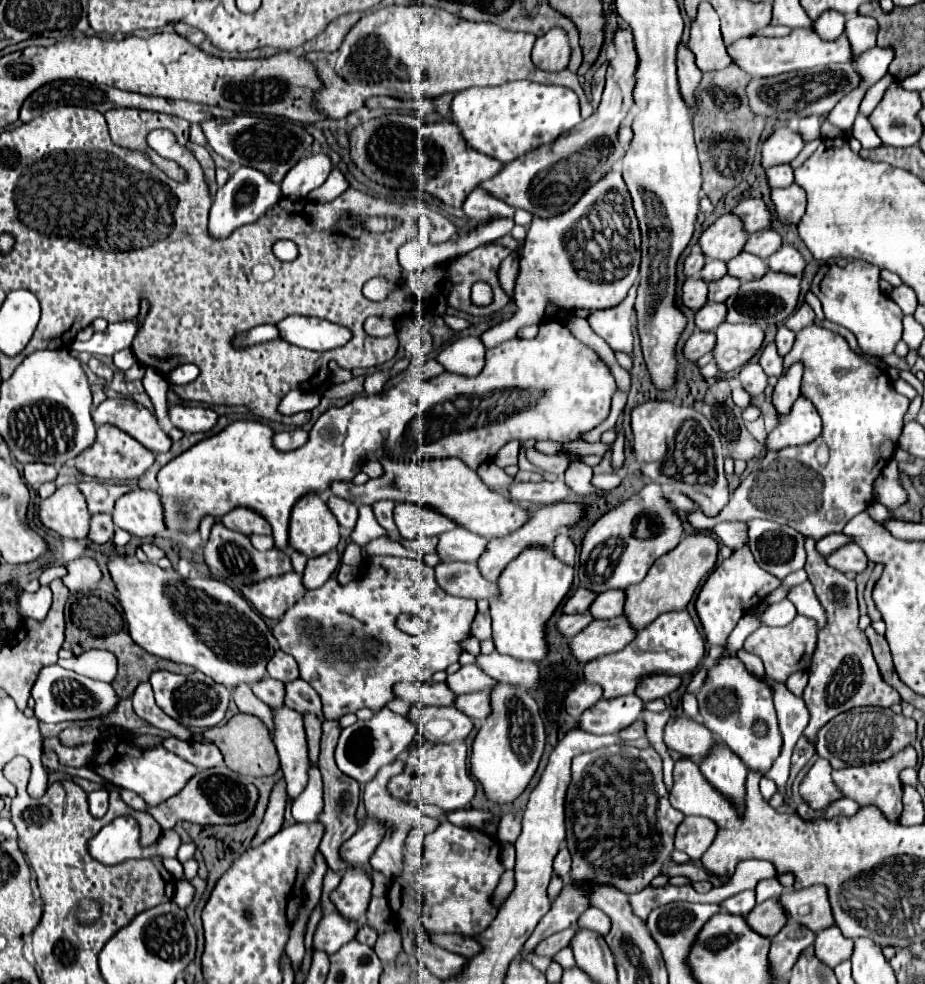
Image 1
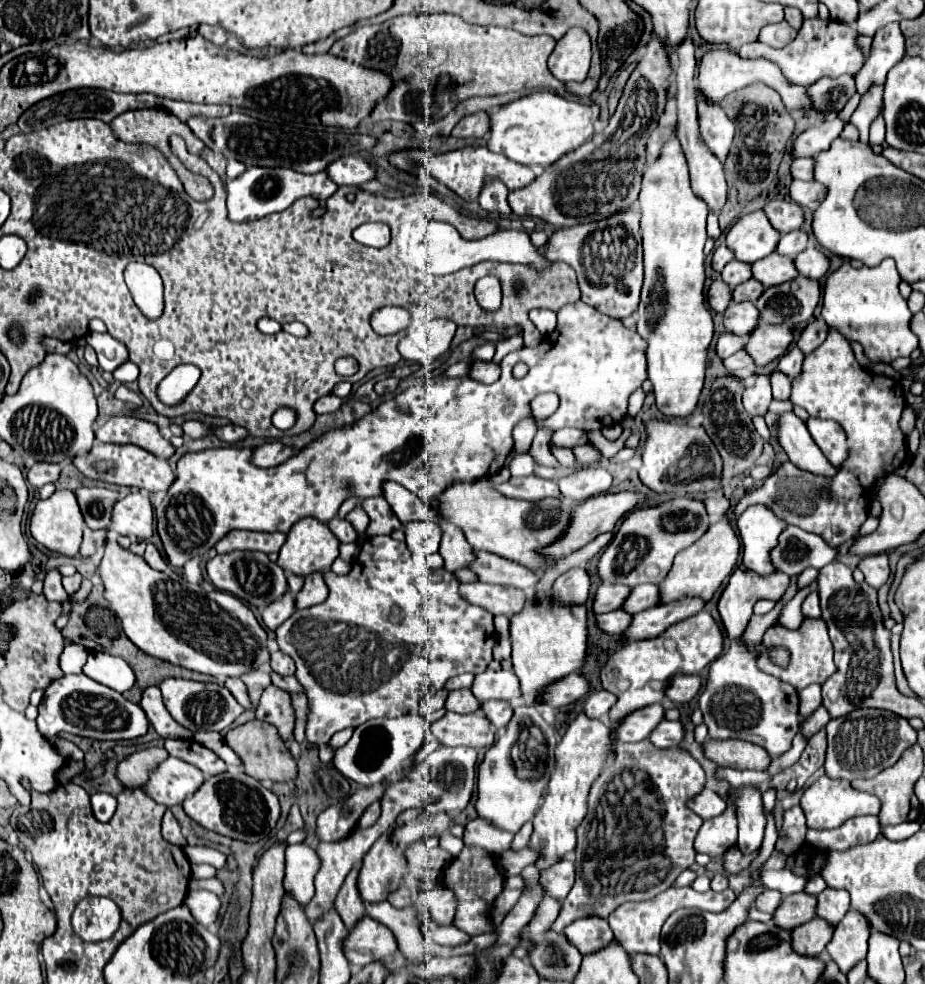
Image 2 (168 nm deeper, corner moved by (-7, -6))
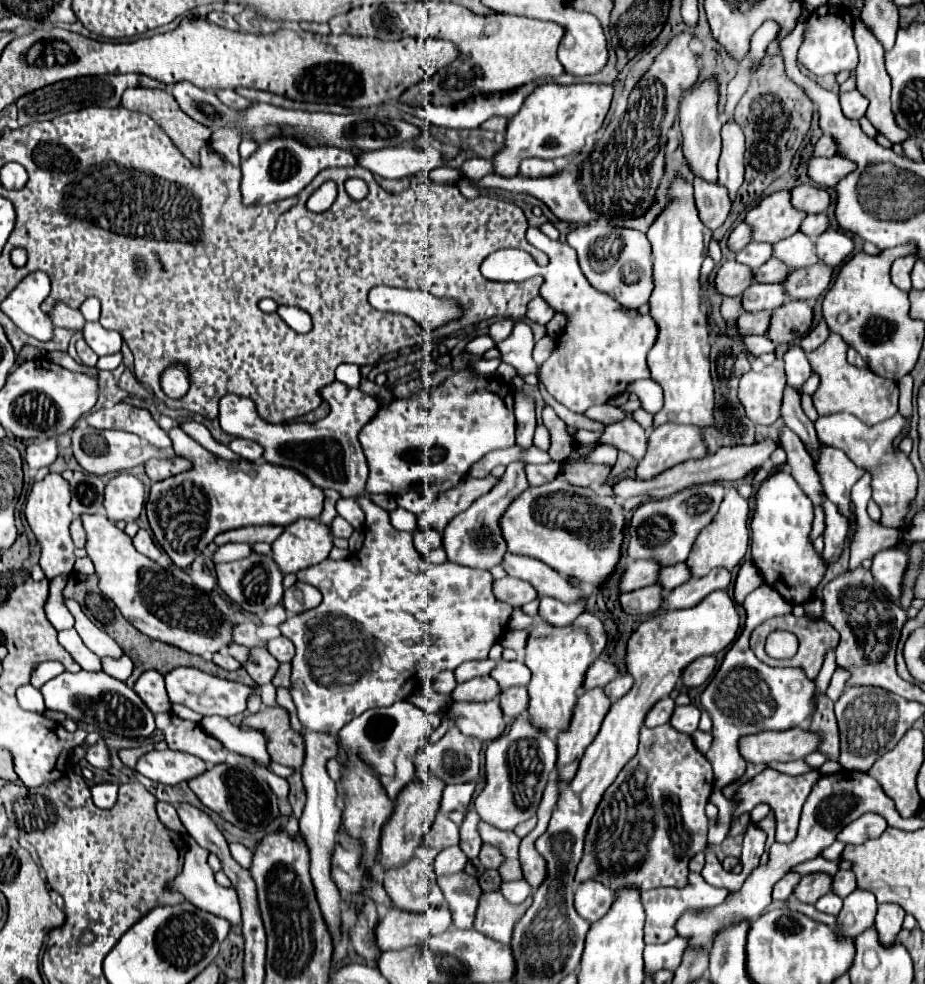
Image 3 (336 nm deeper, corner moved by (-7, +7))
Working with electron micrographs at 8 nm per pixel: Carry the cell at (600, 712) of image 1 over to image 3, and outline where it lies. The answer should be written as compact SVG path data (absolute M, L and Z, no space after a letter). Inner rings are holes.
M663 698L661 702L657 702L657 704L649 710L649 714L647 714L647 718L645 718L645 726L653 728L653 726L667 724L667 722L671 720L671 716L673 716L673 708L675 708L675 702L673 702L671 698Z

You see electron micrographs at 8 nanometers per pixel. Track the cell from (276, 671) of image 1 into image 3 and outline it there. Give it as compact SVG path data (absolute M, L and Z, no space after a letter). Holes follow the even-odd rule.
M279 636L279 638L273 638L267 642L267 650L279 660L279 662L291 662L293 656L295 656L295 646L289 638L285 636Z

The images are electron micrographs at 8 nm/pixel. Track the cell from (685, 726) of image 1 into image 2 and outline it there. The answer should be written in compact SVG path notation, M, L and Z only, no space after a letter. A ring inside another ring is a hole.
M707 739L701 745L705 757L719 767L731 767L731 769L757 769L765 771L769 765L769 755L765 749L739 741L739 739L727 739L727 741L717 741L717 739Z

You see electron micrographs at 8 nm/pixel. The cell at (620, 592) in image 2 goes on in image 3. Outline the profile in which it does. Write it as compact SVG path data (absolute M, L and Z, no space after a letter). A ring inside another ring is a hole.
M635 560L627 566L623 578L621 578L621 592L631 592L637 588L645 588L651 586L659 580L659 570L663 566L655 560Z

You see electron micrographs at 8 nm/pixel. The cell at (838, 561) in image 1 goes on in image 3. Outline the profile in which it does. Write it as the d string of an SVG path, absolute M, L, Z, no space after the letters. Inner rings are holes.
M899 548L883 550L873 558L873 566L871 566L873 578L897 600L901 598L901 584L907 564L909 564L909 554Z

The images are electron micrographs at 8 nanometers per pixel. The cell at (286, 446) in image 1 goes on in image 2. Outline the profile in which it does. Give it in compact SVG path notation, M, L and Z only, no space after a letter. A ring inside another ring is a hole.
M269 441L253 451L253 463L257 467L275 467L285 463L295 455L295 449L289 445L283 445L281 441Z

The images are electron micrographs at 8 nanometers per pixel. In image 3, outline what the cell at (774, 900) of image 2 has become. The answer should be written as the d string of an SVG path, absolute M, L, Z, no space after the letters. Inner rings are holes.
M789 872L785 878L781 878L775 884L775 888L773 888L773 900L785 900L785 898L789 898L793 894L795 886L799 884L799 880L801 880L799 872Z

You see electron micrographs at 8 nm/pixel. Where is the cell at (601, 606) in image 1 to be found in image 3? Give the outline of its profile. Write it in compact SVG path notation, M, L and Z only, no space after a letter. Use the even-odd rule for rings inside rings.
M681 562L681 564L675 564L675 566L663 568L661 574L659 574L659 584L667 592L667 590L673 590L675 586L681 586L683 582L687 582L687 578L691 578L689 566L685 562Z

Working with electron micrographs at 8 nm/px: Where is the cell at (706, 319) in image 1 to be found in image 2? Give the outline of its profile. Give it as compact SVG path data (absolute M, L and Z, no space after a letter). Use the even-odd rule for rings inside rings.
M731 303L723 313L723 325L735 335L749 335L757 325L755 303Z

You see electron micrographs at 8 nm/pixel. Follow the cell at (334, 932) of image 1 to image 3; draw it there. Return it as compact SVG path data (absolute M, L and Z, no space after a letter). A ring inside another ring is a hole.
M447 904L429 908L425 914L391 908L377 924L377 944L385 950L403 950L423 944L431 934L443 934L451 928L451 910Z

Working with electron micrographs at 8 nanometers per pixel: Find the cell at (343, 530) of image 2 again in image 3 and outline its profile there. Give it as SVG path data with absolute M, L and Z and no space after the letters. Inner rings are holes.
M339 516L333 520L333 536L337 536L337 538L349 538L351 532L353 532L353 526L349 526L347 520L343 520Z

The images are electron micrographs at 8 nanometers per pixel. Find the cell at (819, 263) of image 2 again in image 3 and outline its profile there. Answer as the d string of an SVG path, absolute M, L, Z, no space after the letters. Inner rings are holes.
M827 230L815 240L815 246L821 260L833 268L841 266L855 250L855 242L845 232L839 230Z

